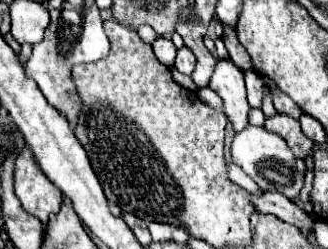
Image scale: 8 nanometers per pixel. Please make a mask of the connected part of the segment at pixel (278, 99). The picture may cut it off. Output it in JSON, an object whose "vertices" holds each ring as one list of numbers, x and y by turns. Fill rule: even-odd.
{"vertices":[[275,91,275,93,271,93,271,95,273,95,273,105,275,105,275,109,277,109,279,113,293,115,295,119,299,119,299,117,303,115,303,111,299,109,299,105,291,103,291,99,289,99,285,93,281,93,281,91]]}

